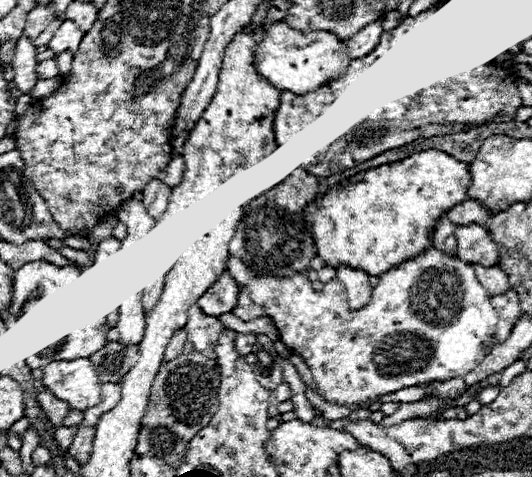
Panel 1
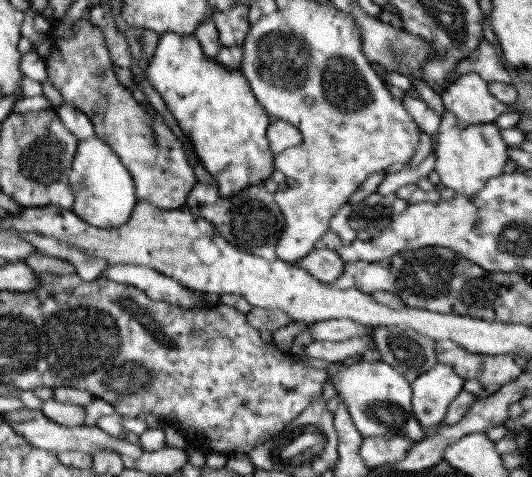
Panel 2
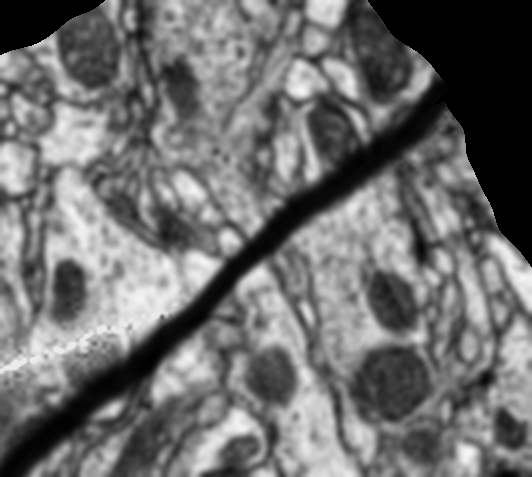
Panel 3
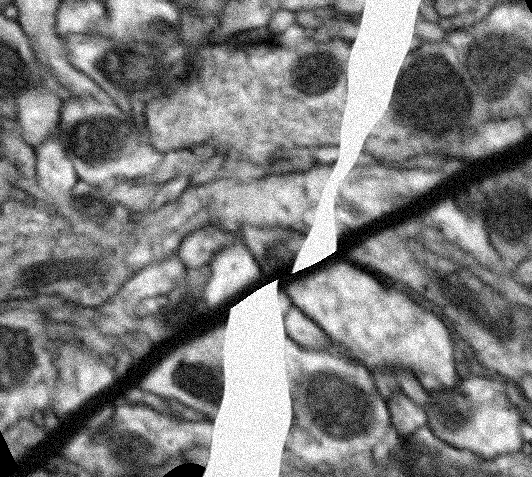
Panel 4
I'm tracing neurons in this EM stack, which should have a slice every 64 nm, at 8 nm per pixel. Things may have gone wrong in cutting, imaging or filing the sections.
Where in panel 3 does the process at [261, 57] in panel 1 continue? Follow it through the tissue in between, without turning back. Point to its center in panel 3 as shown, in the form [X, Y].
[239, 441]

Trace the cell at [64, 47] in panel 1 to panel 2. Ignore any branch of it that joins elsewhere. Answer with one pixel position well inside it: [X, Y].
[112, 425]

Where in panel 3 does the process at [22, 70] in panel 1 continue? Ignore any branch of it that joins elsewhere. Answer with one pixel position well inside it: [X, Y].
[446, 217]

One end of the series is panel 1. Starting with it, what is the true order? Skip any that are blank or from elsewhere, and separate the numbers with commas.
1, 2, 4, 3

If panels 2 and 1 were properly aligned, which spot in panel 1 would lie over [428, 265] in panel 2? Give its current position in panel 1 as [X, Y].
[197, 391]

